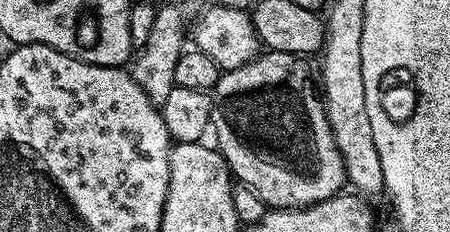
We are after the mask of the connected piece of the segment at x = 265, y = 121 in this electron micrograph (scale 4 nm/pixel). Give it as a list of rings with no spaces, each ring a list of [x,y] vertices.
[[[266,50],[245,65],[239,65],[239,69],[221,71],[211,89],[211,131],[214,136],[217,134],[215,146],[227,161],[234,180],[250,187],[269,209],[311,206],[340,194],[347,183],[343,157],[339,145],[335,145],[325,104],[305,63],[308,62],[304,58],[287,52]]]

